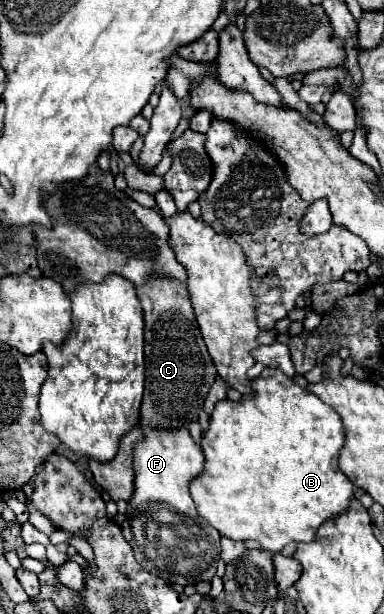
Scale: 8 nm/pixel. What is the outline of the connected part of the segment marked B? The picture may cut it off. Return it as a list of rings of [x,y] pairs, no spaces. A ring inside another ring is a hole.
[[[266,367],[258,379],[250,381],[252,393],[240,401],[222,399],[216,403],[210,425],[202,433],[204,469],[194,477],[190,495],[204,517],[220,535],[234,541],[258,541],[266,551],[280,553],[288,543],[312,541],[318,527],[350,505],[356,487],[338,469],[338,453],[344,443],[342,419],[316,395],[298,387],[280,369]]]

